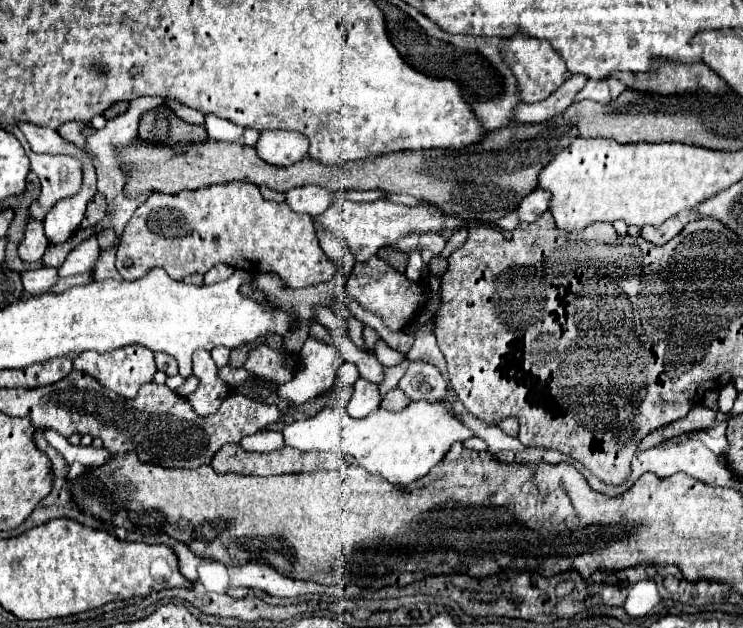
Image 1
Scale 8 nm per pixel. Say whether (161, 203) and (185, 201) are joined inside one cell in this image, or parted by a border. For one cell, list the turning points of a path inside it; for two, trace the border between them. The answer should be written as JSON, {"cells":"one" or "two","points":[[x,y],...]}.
{"cells":"one","points":[[173,203]]}

